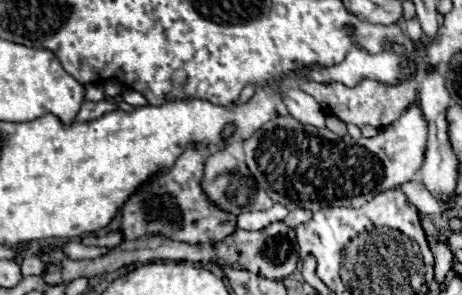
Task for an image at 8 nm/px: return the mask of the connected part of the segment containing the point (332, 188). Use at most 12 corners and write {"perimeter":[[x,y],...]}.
{"perimeter":[[416,102],[374,138],[282,114],[246,138],[272,202],[360,208],[412,182]]}

